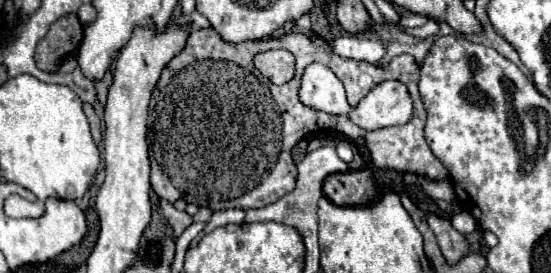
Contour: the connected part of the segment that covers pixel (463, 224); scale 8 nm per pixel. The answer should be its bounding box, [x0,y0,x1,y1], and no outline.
[452,212,476,234]

